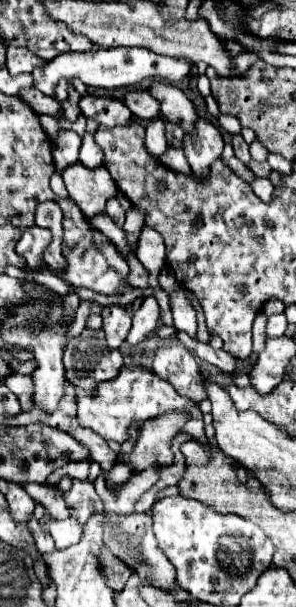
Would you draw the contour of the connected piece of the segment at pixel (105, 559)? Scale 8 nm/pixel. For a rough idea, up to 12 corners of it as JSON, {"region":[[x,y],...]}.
{"region":[[109,549],[99,553],[107,585],[121,591],[133,571]]}

